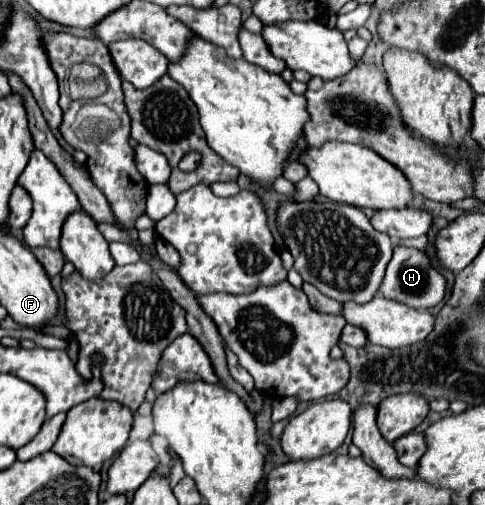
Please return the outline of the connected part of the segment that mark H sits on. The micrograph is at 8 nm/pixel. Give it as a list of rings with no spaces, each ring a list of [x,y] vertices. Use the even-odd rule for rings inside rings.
[[[395,244],[393,258],[387,264],[387,272],[379,288],[383,298],[399,300],[401,304],[407,304],[409,308],[415,308],[415,310],[429,310],[439,302],[443,302],[445,290],[447,290],[447,278],[441,274],[441,270],[431,266],[431,258],[423,250]]]

